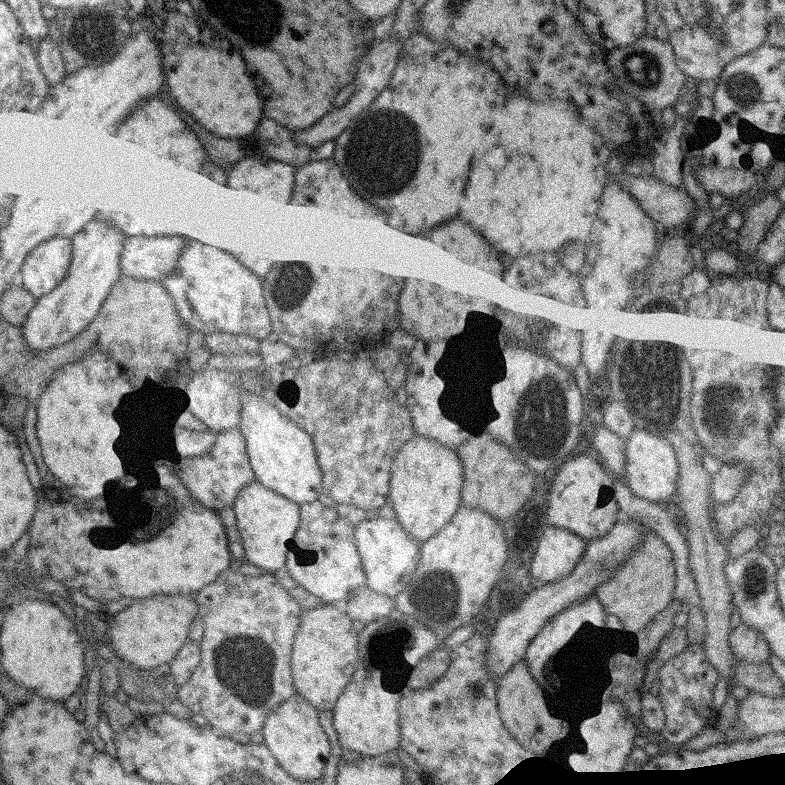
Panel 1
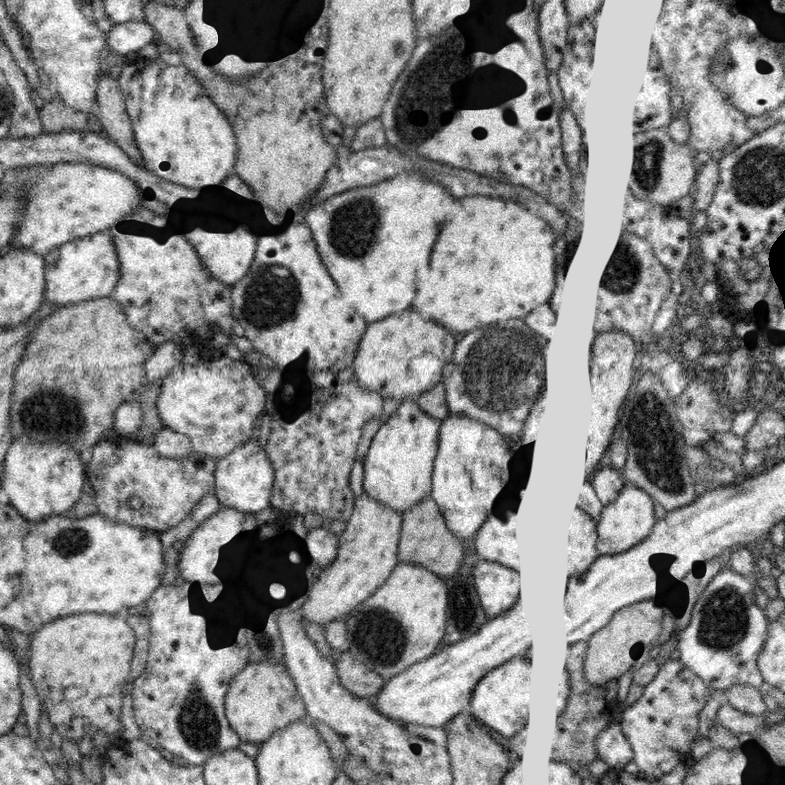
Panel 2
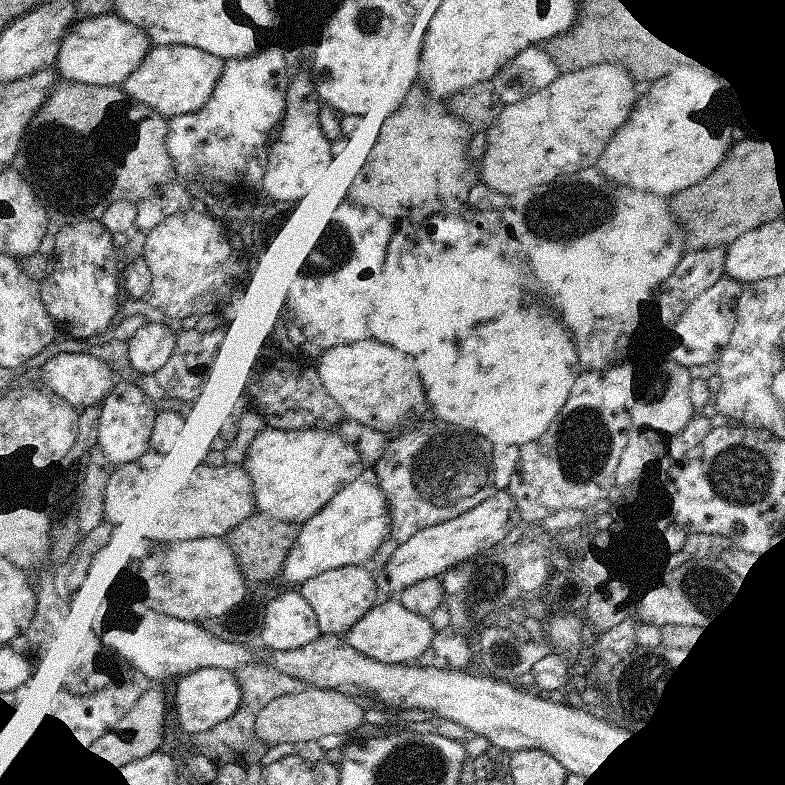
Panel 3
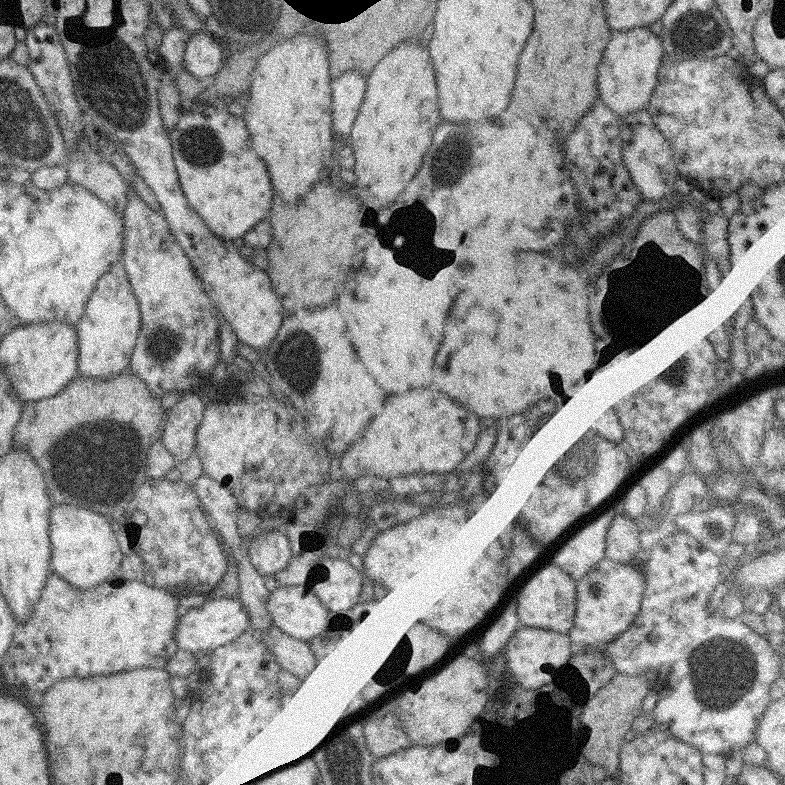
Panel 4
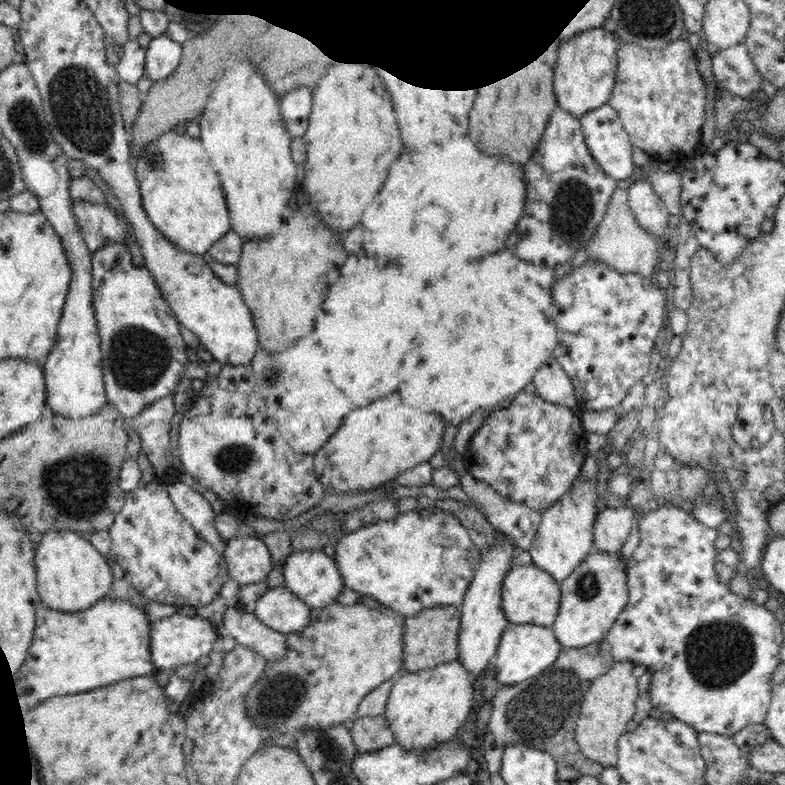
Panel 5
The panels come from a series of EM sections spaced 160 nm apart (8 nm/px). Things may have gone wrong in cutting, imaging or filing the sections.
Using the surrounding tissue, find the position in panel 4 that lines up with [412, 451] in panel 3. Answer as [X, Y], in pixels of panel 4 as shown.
[514, 449]

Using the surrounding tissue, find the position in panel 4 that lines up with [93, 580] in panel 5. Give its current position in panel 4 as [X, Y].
[103, 566]

